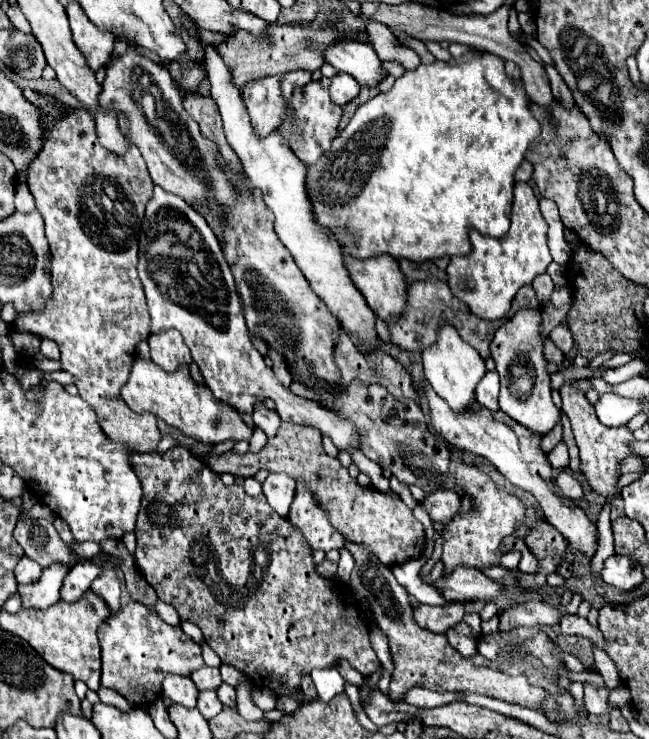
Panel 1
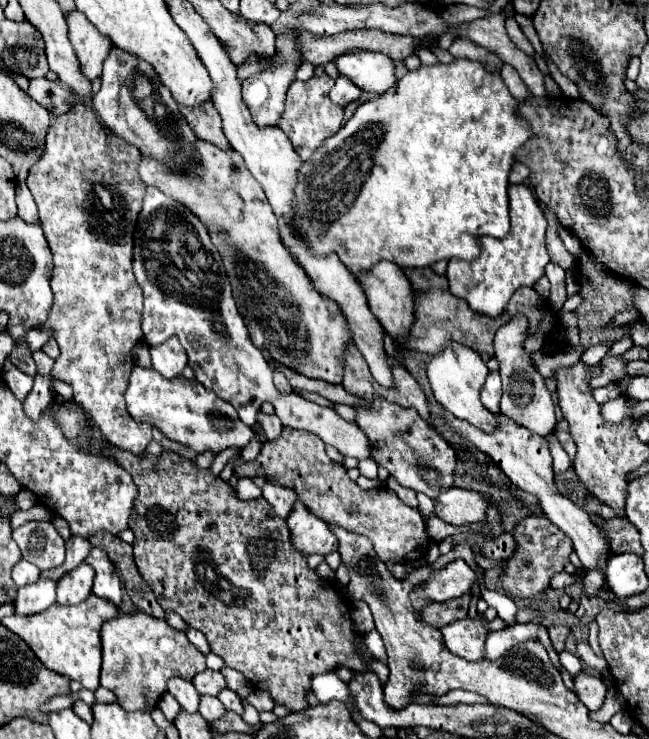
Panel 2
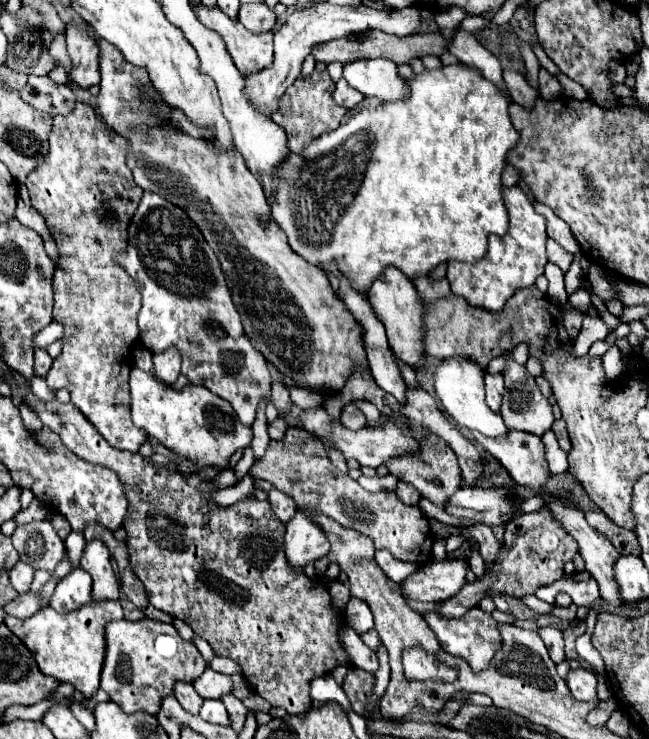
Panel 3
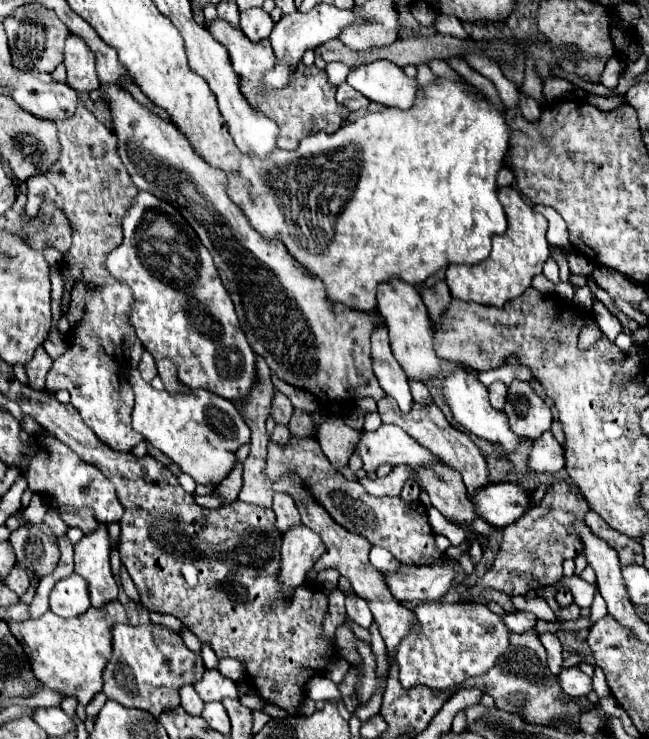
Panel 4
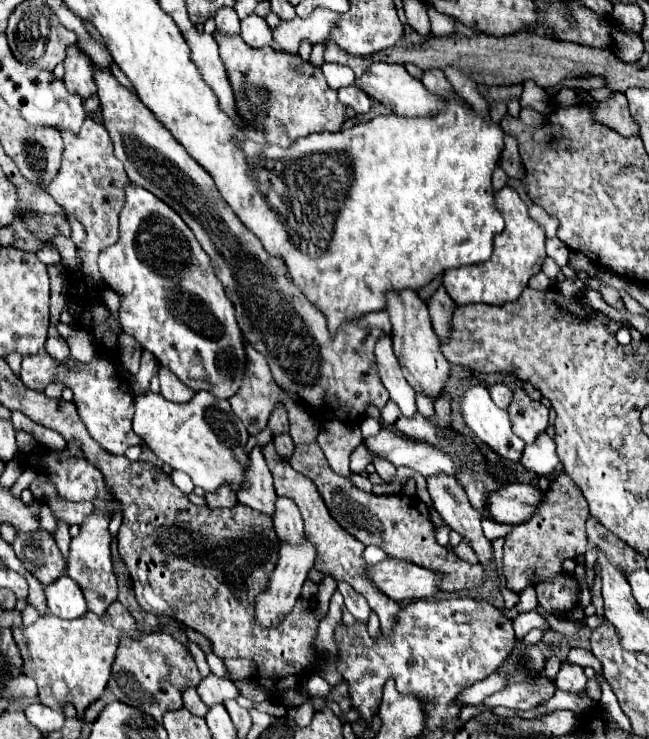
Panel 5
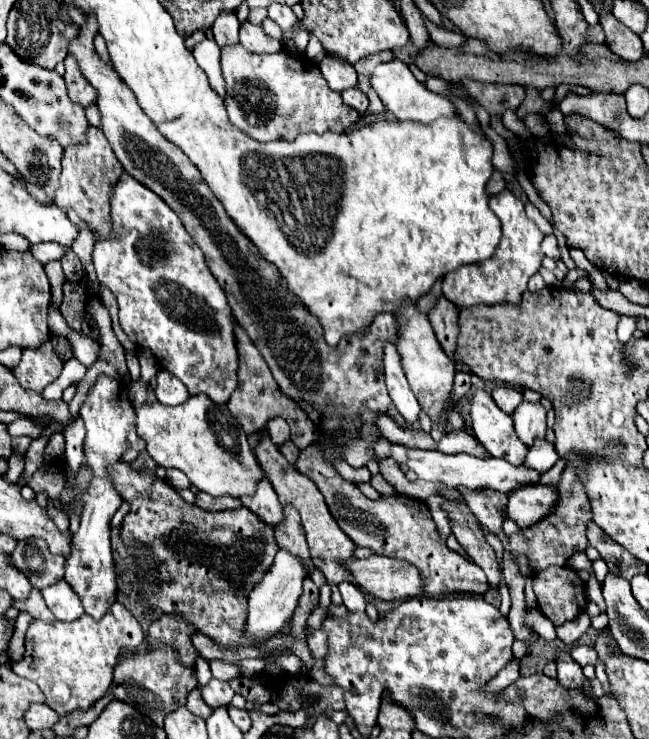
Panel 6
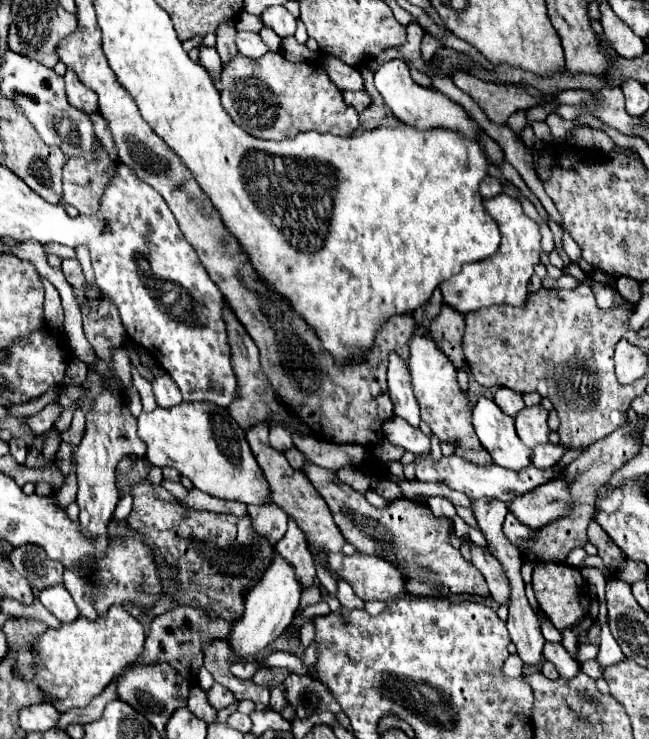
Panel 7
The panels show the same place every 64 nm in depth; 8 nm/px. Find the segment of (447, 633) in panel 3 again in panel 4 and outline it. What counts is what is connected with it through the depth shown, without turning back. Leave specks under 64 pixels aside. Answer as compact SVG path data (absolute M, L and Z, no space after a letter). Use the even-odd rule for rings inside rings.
M420 602L412 612L418 628L410 628L394 658L386 656L388 666L390 660L398 666L402 688L428 686L450 692L466 678L486 674L508 648L510 628L484 602Z

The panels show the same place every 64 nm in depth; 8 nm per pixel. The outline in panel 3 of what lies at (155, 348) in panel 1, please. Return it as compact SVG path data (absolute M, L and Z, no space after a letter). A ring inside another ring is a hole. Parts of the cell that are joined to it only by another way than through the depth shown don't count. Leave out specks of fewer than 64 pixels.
M172 348L168 352L154 354L154 368L156 368L156 376L164 384L172 386L180 376L180 354L172 352Z

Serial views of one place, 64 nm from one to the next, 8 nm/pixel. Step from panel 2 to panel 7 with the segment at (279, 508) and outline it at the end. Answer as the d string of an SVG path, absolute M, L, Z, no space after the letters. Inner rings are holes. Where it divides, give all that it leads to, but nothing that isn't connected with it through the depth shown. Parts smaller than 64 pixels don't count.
M288 520L288 530L284 538L276 544L276 552L280 558L284 558L284 562L288 562L294 568L302 590L314 584L314 578L316 578L314 560L306 546L304 532L294 524L294 520Z

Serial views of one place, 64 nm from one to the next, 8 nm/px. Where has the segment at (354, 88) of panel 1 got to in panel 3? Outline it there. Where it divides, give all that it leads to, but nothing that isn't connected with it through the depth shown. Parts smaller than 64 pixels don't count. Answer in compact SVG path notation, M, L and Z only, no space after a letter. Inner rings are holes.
M344 78L336 84L336 90L334 90L334 100L344 106L344 108L356 108L364 96L360 96L360 92L356 92Z

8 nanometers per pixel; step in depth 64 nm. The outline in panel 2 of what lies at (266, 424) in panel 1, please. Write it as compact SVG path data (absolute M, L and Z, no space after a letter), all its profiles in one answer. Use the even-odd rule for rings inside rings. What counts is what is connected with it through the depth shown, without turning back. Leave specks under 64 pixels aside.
M258 416L258 424L264 428L268 440L278 438L280 432L282 432L282 428L284 428L282 422L280 422L276 416Z

